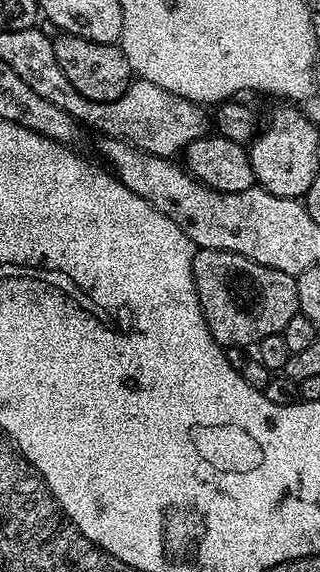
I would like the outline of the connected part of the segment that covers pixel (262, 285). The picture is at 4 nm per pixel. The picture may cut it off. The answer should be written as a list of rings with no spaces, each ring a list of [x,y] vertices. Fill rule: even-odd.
[[[198,249],[192,271],[208,331],[212,331],[223,347],[257,346],[264,335],[281,333],[284,327],[288,327],[288,319],[299,313],[295,274],[276,271],[239,253],[219,249]]]

